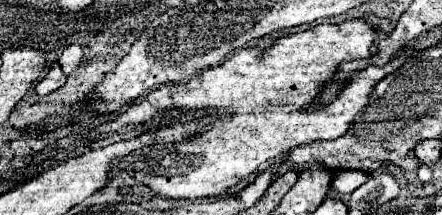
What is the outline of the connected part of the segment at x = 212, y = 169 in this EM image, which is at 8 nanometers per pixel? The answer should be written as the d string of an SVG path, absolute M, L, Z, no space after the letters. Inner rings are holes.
M353 18L341 24L319 24L305 32L279 38L267 52L257 48L239 50L233 58L203 70L183 86L161 86L159 90L153 90L143 102L133 104L113 120L99 124L95 132L125 132L131 126L151 124L157 112L171 110L175 114L175 106L221 106L223 118L219 116L211 130L197 134L187 142L169 144L169 156L163 156L155 144L133 152L133 156L123 164L123 168L133 164L133 178L137 182L145 182L157 194L167 194L171 198L221 196L241 180L249 178L263 162L273 160L299 144L333 140L349 130L355 114L367 104L373 86L401 66L399 56L385 66L369 64L367 68L351 74L339 96L327 106L317 106L315 102L321 88L333 80L341 62L373 56L375 38L375 26L363 18ZM221 122L227 124L227 130L221 130Z

